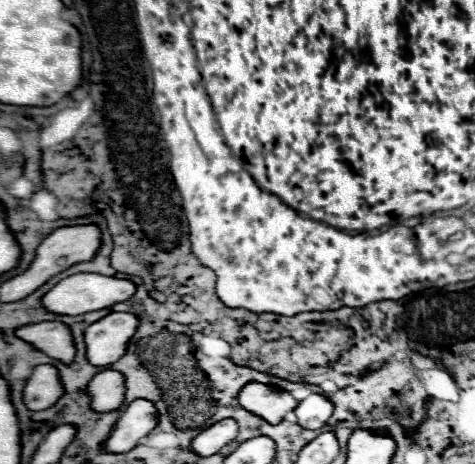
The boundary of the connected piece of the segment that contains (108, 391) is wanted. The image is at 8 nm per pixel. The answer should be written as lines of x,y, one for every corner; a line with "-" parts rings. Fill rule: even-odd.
104,368
92,378
86,392
92,398
92,408
96,412
118,410
122,406
124,394
126,394
126,378
122,378
122,374
118,374
118,370

